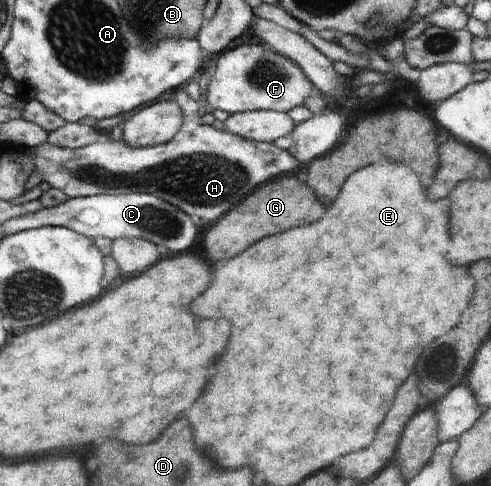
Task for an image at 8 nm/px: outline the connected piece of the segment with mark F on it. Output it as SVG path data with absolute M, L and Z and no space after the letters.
M243 44L239 48L233 48L223 54L215 67L211 76L210 84L205 88L205 102L208 102L214 109L227 111L229 115L243 113L246 111L273 110L287 113L297 104L303 102L305 94L311 90L311 82L303 76L297 63L292 62L285 56L273 51L266 44Z

